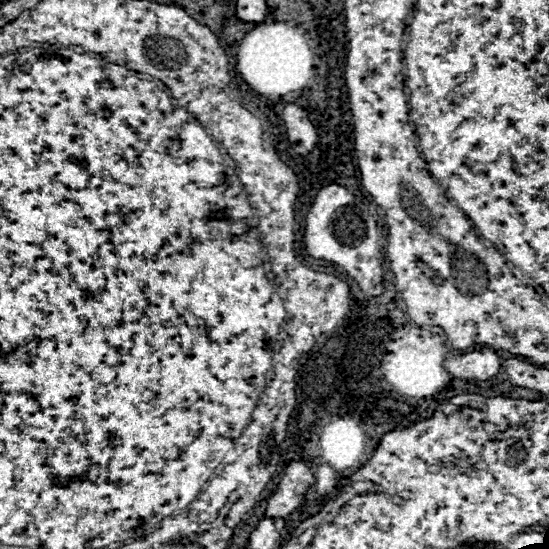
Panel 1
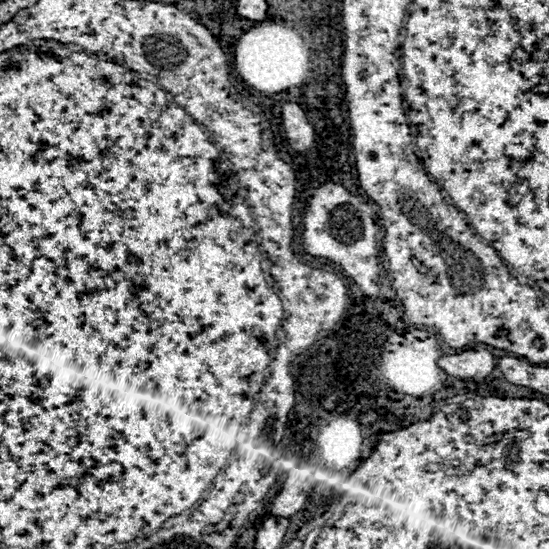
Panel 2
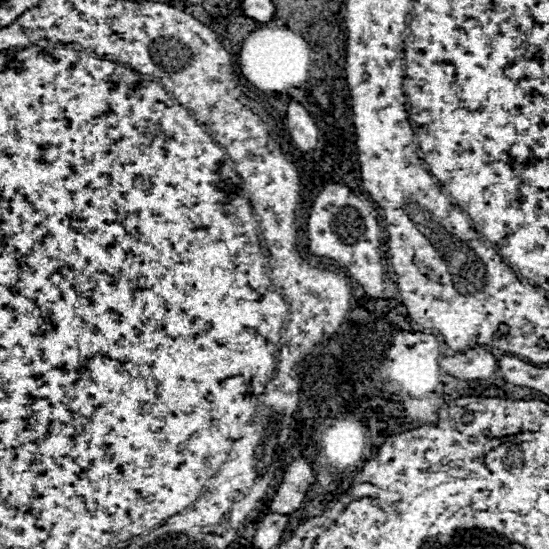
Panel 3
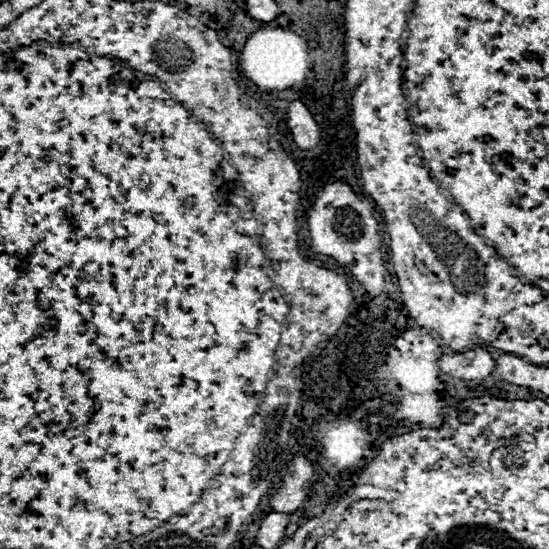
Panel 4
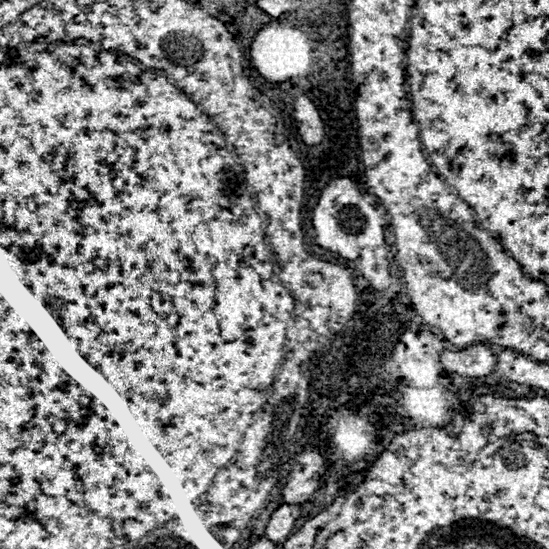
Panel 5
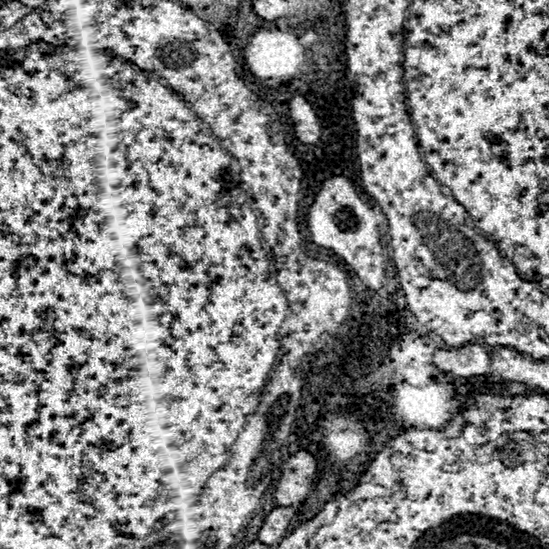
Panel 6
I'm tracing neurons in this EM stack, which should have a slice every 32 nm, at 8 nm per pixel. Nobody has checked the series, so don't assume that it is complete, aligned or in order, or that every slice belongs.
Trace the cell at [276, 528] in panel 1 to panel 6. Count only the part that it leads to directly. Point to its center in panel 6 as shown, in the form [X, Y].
[271, 535]

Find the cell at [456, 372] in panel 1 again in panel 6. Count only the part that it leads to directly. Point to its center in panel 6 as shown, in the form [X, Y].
[472, 361]

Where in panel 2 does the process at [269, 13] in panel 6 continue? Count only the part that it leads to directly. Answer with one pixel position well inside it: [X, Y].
[252, 5]

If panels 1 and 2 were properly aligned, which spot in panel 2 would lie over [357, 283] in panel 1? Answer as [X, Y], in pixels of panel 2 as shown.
[354, 282]

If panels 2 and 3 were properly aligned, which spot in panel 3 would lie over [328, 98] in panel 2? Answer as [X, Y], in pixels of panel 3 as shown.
[331, 99]

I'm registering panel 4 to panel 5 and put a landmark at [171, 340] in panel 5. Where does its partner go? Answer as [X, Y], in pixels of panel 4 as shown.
[165, 345]

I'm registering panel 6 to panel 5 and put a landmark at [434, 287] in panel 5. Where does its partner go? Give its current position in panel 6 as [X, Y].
[428, 288]

